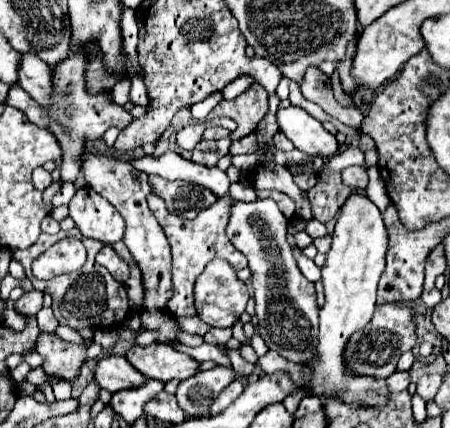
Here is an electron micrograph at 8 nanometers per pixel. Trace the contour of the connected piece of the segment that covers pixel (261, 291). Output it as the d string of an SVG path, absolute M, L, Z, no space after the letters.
M272 198L250 204L240 202L232 208L226 234L234 248L248 258L248 268L252 270L258 334L270 350L286 360L304 364L314 358L314 344L318 344L318 306L314 284L304 278L290 252L286 238L288 224Z

